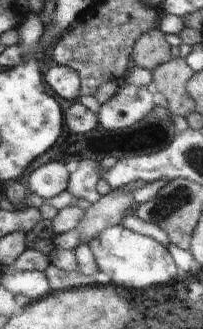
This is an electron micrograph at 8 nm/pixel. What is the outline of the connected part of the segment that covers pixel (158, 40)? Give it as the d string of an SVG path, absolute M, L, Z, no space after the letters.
M158 27L144 32L133 45L132 65L153 70L158 64L167 62L172 57L170 45L165 41L165 34Z

